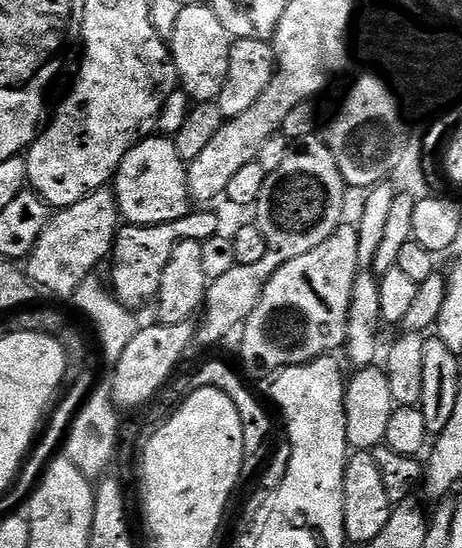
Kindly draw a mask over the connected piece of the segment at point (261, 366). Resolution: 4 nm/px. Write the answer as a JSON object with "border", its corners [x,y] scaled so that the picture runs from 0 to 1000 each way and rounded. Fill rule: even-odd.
{"border":[[[753,405],[671,464],[619,478],[584,509],[558,544],[558,558],[524,593],[519,650],[537,672],[595,682],[610,672],[667,664],[693,650],[727,646],[745,633],[749,588],[775,485],[775,427]]]}

